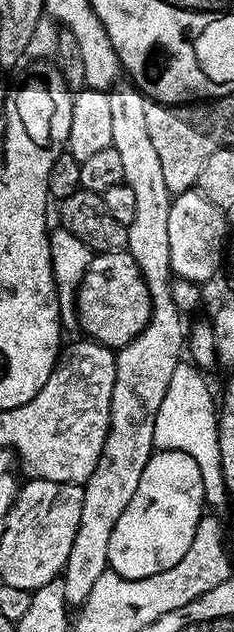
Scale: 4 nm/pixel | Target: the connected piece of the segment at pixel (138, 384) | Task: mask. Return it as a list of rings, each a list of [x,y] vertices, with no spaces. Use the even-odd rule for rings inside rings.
[[[126,85],[127,87],[116,86],[109,94],[109,125],[113,128],[113,141],[111,147],[117,149],[117,153],[121,157],[123,167],[123,182],[129,185],[129,189],[133,189],[134,198],[134,216],[133,221],[127,224],[127,245],[125,250],[131,254],[133,261],[137,261],[137,269],[141,269],[141,275],[145,277],[145,285],[149,289],[149,297],[151,298],[151,316],[149,317],[149,325],[145,325],[145,329],[141,329],[141,333],[137,333],[137,337],[133,337],[133,341],[129,341],[124,347],[118,348],[115,357],[115,380],[113,381],[113,401],[111,402],[111,413],[109,415],[109,433],[105,439],[105,445],[101,449],[101,457],[97,461],[97,469],[93,469],[93,473],[87,478],[86,483],[82,484],[84,493],[84,504],[81,508],[80,525],[77,527],[77,535],[73,540],[73,547],[69,552],[67,564],[61,574],[61,582],[65,589],[65,597],[68,604],[82,605],[89,597],[89,593],[93,590],[93,585],[97,582],[97,577],[101,577],[101,573],[108,571],[107,558],[109,557],[109,537],[113,537],[113,528],[117,525],[117,520],[120,519],[121,513],[125,513],[129,501],[133,501],[133,493],[137,493],[137,485],[141,481],[141,473],[145,473],[145,465],[149,465],[149,457],[156,450],[155,442],[153,441],[153,429],[157,425],[157,409],[161,409],[161,401],[165,401],[165,389],[169,389],[169,380],[173,377],[173,369],[177,369],[181,360],[185,355],[185,325],[183,327],[183,319],[185,319],[184,312],[179,310],[179,306],[173,301],[173,293],[171,292],[171,280],[173,278],[171,273],[171,262],[169,261],[169,209],[171,208],[171,200],[173,198],[169,185],[165,185],[165,176],[161,170],[161,160],[157,157],[153,146],[153,140],[149,137],[149,128],[145,113],[149,106],[149,100],[138,87],[134,85]]]

